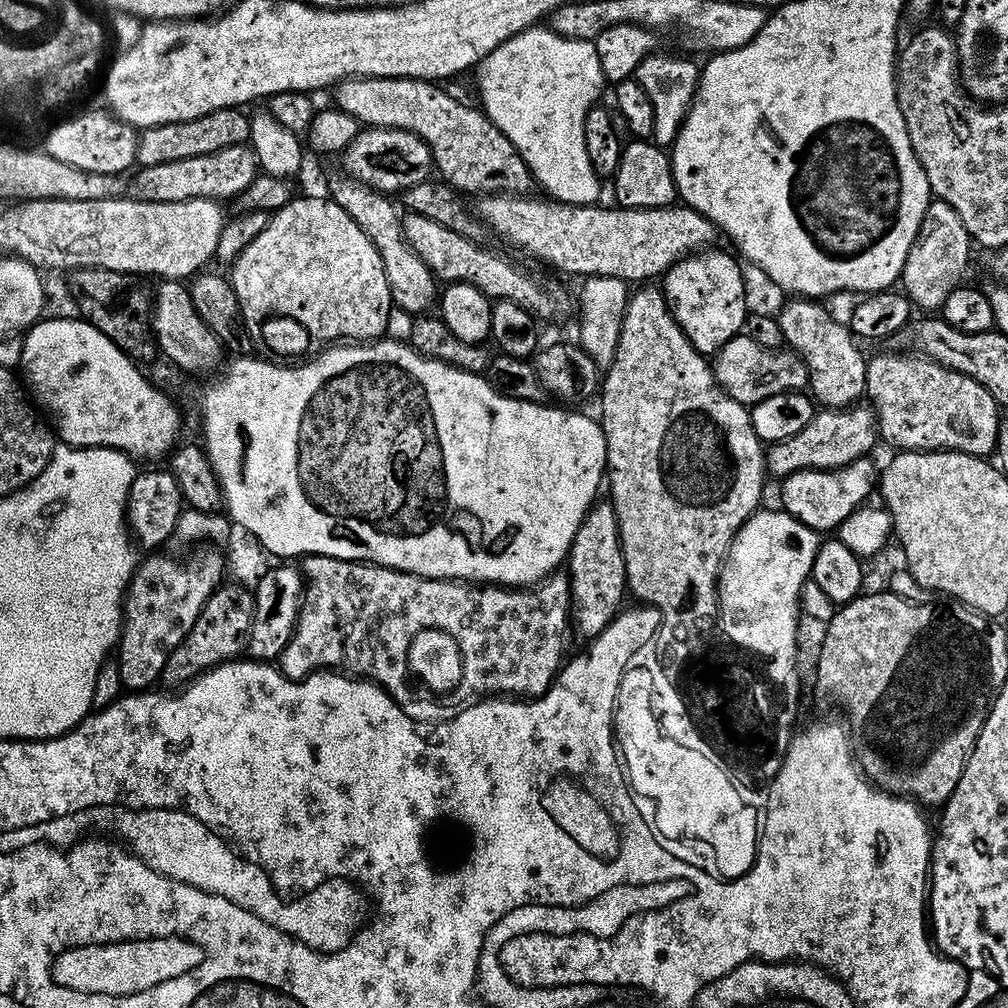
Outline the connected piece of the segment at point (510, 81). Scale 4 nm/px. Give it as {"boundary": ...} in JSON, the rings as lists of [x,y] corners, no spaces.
{"boundary":[[[544,26],[529,28],[491,52],[478,66],[479,72],[483,111],[498,126],[498,130],[510,138],[532,172],[533,181],[548,191],[545,193],[599,190],[602,178],[594,170],[590,154],[586,154],[586,118],[590,110],[597,107],[599,100],[596,99],[606,89],[602,62],[593,41],[562,38]]]}

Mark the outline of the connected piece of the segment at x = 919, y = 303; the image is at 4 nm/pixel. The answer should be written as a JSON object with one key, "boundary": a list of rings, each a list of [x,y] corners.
{"boundary":[[[936,200],[926,210],[926,218],[920,227],[920,237],[910,250],[910,258],[904,267],[903,291],[917,309],[925,308],[932,314],[943,309],[946,298],[955,288],[961,287],[964,271],[972,260],[974,241],[971,234],[962,226],[962,218],[954,211],[954,206]]]}

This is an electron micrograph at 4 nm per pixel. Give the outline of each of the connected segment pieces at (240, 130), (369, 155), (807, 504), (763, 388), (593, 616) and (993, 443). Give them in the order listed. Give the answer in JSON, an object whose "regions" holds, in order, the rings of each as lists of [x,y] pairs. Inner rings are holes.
{"regions":[[[[223,108],[214,114],[206,114],[190,122],[174,122],[157,128],[145,128],[139,133],[138,154],[136,162],[140,168],[166,166],[166,162],[186,162],[186,158],[206,158],[206,154],[218,154],[230,150],[230,146],[245,146],[251,141],[251,124],[249,113],[238,108]]],[[[368,128],[361,131],[348,151],[343,153],[342,160],[343,171],[349,177],[383,194],[403,194],[409,188],[427,184],[431,177],[428,175],[434,172],[430,146],[426,146],[426,142],[414,134],[393,128]]],[[[865,458],[854,462],[848,468],[838,468],[833,472],[799,472],[793,476],[787,477],[783,481],[784,489],[780,492],[780,500],[783,511],[791,514],[798,522],[802,522],[806,527],[812,528],[814,531],[827,534],[835,528],[840,528],[845,523],[851,521],[855,512],[859,512],[861,508],[869,503],[868,500],[878,488],[878,468],[876,472],[875,459]]],[[[747,334],[735,336],[722,351],[714,357],[716,380],[721,388],[734,398],[734,402],[755,406],[787,392],[804,392],[809,387],[807,365],[792,350],[773,350],[758,346]]],[[[600,502],[589,510],[587,518],[582,522],[582,526],[572,543],[572,555],[567,561],[566,568],[569,568],[567,571],[570,573],[572,582],[575,631],[577,628],[585,636],[585,641],[591,642],[597,636],[601,636],[620,615],[625,607],[624,592],[626,596],[629,591],[626,558],[624,557],[624,547],[620,541],[620,519],[613,504]]],[[[892,354],[894,362],[894,382],[874,382],[874,388],[867,388],[867,399],[874,409],[880,425],[880,436],[888,439],[896,450],[906,452],[964,452],[968,456],[988,458],[997,451],[1002,431],[1000,431],[1000,415],[1002,409],[996,399],[974,378],[966,378],[962,374],[948,374],[948,368],[936,363],[928,366],[928,359],[914,362],[914,354]]]]}

